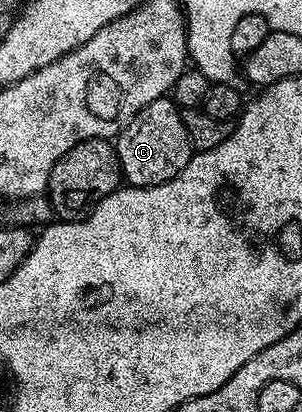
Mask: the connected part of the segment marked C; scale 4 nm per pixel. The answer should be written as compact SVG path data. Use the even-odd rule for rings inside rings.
M171 97L149 101L149 105L141 109L141 113L128 121L127 126L114 140L114 145L122 178L132 187L161 185L177 177L177 173L181 173L181 169L185 169L185 165L193 157L183 111Z

